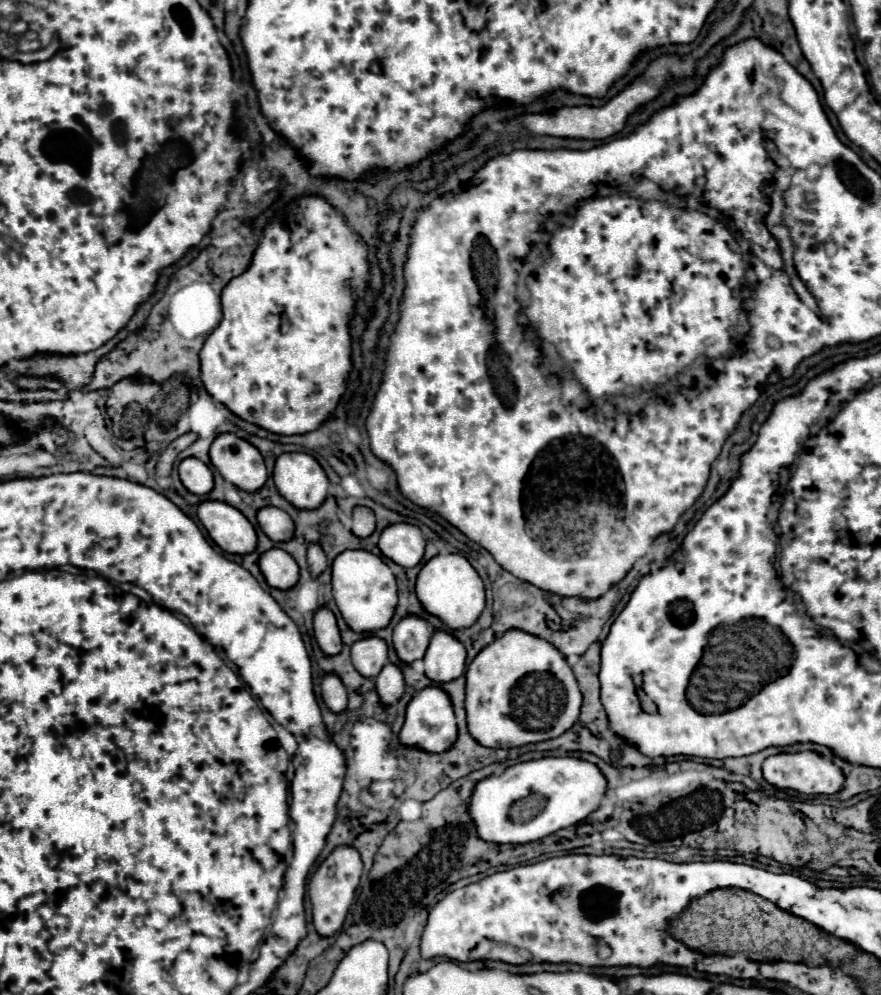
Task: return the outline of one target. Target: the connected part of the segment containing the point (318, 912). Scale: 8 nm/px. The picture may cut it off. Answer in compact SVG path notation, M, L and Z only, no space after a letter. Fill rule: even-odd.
M348 846L336 848L314 872L314 876L310 878L310 884L308 884L308 888L310 888L308 894L310 894L310 904L312 904L314 928L320 936L332 936L342 928L346 914L350 910L350 904L354 900L354 892L360 884L360 876L362 876L360 854L358 854L358 850L348 848Z

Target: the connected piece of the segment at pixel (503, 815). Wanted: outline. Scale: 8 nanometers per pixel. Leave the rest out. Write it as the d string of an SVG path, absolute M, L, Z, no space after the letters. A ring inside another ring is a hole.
M548 756L510 766L502 776L480 780L468 802L468 814L476 824L476 834L484 842L528 844L582 822L602 804L604 792L606 780L592 762L570 756Z

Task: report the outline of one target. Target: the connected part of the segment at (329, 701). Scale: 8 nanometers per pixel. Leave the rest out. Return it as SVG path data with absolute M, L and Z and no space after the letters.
M328 674L322 680L322 698L330 712L340 714L346 710L346 688L336 674Z

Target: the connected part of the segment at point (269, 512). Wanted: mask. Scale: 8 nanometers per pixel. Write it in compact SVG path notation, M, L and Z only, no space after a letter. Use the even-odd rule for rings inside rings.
M266 506L258 512L258 524L262 532L272 540L272 542L288 542L294 536L294 524L292 518L274 506Z

